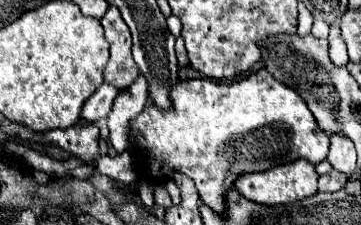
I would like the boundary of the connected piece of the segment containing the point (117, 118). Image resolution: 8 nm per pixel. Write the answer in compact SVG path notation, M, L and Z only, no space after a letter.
M142 75L136 79L136 85L132 89L118 93L114 107L108 115L110 143L118 153L130 149L130 141L128 141L130 121L142 113L146 101L148 101L148 83L144 83Z

